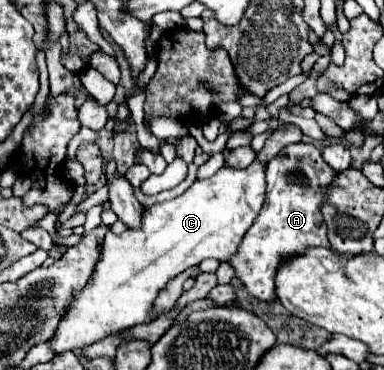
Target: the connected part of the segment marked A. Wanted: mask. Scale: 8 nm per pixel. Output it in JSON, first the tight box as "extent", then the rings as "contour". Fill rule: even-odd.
{"extent":[228,144,336,302],"contour":[[[290,144],[272,158],[266,166],[266,200],[256,218],[256,222],[246,232],[238,252],[228,260],[234,268],[234,276],[250,292],[250,296],[272,302],[274,294],[274,276],[284,260],[304,254],[312,246],[330,248],[326,238],[324,218],[320,206],[324,204],[324,190],[336,180],[336,170],[332,170],[324,160],[320,150],[314,144]]]}

